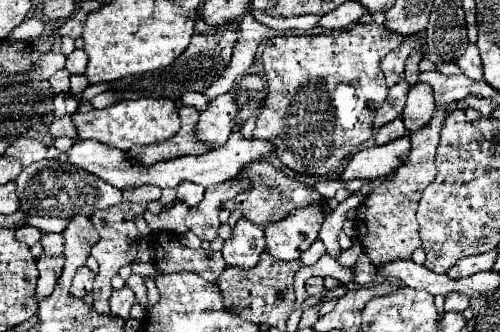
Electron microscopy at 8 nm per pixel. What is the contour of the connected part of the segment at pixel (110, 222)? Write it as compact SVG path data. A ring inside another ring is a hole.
M144 185L140 189L126 189L122 191L122 201L114 207L108 207L108 209L102 209L102 211L96 211L92 215L92 223L100 235L100 241L92 247L92 257L100 263L100 273L96 275L96 281L94 281L94 309L102 315L110 315L110 293L112 293L112 287L110 287L110 279L112 275L118 273L118 269L126 263L132 263L134 257L136 257L136 251L138 251L138 245L140 245L140 233L138 233L138 227L134 223L136 217L142 217L144 211L148 209L148 203L150 201L158 201L162 197L162 189L154 187L154 185Z

